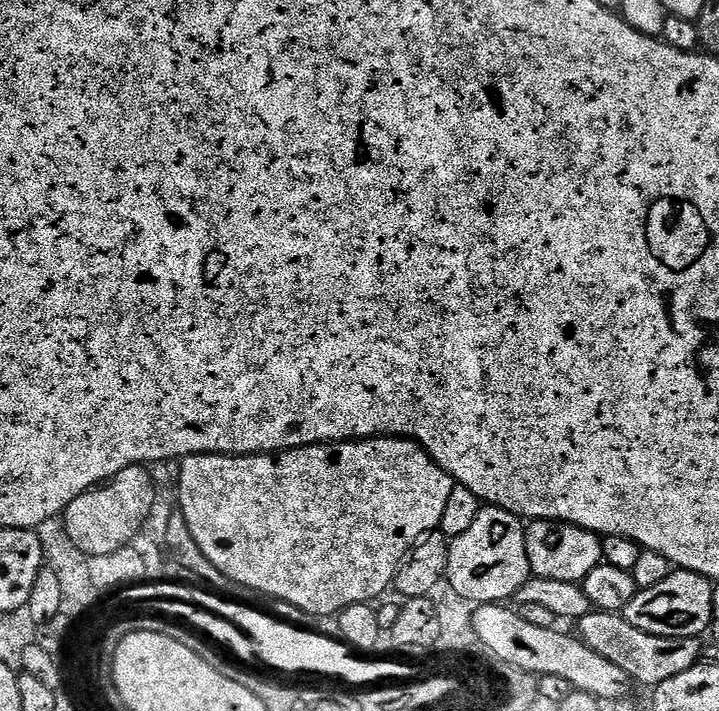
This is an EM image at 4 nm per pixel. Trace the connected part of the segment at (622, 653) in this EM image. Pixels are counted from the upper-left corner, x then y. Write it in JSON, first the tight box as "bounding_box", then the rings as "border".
{"bounding_box":[578,610,701,686],"border":[[[593,610],[578,621],[579,639],[583,640],[590,650],[602,654],[614,666],[622,666],[626,674],[637,685],[655,686],[666,682],[666,678],[674,678],[674,674],[682,674],[694,665],[701,663],[699,639],[675,640],[665,636],[646,634],[638,630],[623,615]]]}

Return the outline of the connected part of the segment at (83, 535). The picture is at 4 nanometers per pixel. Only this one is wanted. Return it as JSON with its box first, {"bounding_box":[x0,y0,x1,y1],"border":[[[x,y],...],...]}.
{"bounding_box":[62,466,156,557],"border":[[[137,466],[122,470],[114,479],[91,492],[84,492],[62,514],[66,534],[87,557],[112,555],[133,543],[140,527],[148,520],[156,504],[156,484],[147,467]]]}

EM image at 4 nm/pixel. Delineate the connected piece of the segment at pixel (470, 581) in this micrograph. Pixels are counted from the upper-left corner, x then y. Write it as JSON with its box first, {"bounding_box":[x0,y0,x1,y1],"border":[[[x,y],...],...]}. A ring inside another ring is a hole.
{"bounding_box":[447,506,532,606],"border":[[[495,506],[481,507],[474,526],[470,526],[470,530],[466,530],[466,534],[455,537],[451,541],[448,550],[447,587],[461,601],[463,599],[473,600],[473,605],[476,606],[500,604],[501,602],[508,602],[512,595],[512,598],[515,597],[532,576],[532,567],[526,554],[525,527],[525,521],[514,515],[513,512],[507,512]]]}

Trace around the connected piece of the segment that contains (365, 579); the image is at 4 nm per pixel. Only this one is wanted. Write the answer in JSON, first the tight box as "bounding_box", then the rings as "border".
{"bounding_box":[178,438,454,618],"border":[[[369,438],[367,440],[349,440],[347,442],[333,442],[330,444],[312,444],[308,448],[292,448],[289,452],[279,454],[265,454],[262,456],[186,456],[179,461],[180,467],[180,504],[178,511],[186,518],[186,522],[190,526],[190,534],[194,534],[194,542],[198,542],[198,546],[202,550],[202,554],[206,554],[206,558],[210,558],[210,562],[218,571],[226,578],[230,578],[241,588],[249,588],[254,591],[256,588],[263,588],[263,592],[276,593],[284,599],[291,600],[293,609],[300,614],[307,614],[312,618],[332,618],[341,613],[344,608],[350,607],[354,600],[360,600],[367,597],[370,601],[375,601],[377,596],[383,594],[387,588],[393,587],[396,579],[396,573],[400,571],[402,565],[409,559],[410,553],[421,539],[429,534],[435,533],[439,529],[442,522],[442,516],[446,514],[446,502],[450,502],[450,494],[454,487],[454,481],[450,474],[446,474],[446,470],[442,470],[442,466],[438,466],[428,457],[427,452],[420,447],[414,440],[407,438]]]}

